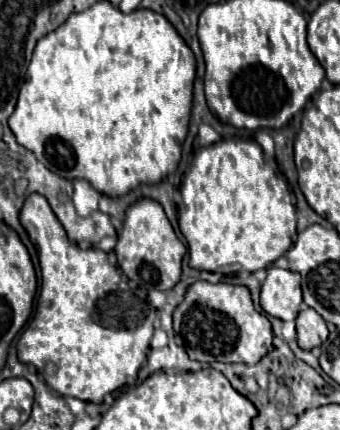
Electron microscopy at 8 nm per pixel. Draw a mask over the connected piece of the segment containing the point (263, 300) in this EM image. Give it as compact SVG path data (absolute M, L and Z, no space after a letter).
M277 266L267 268L267 278L261 285L260 305L265 314L279 320L295 320L301 306L301 276Z

